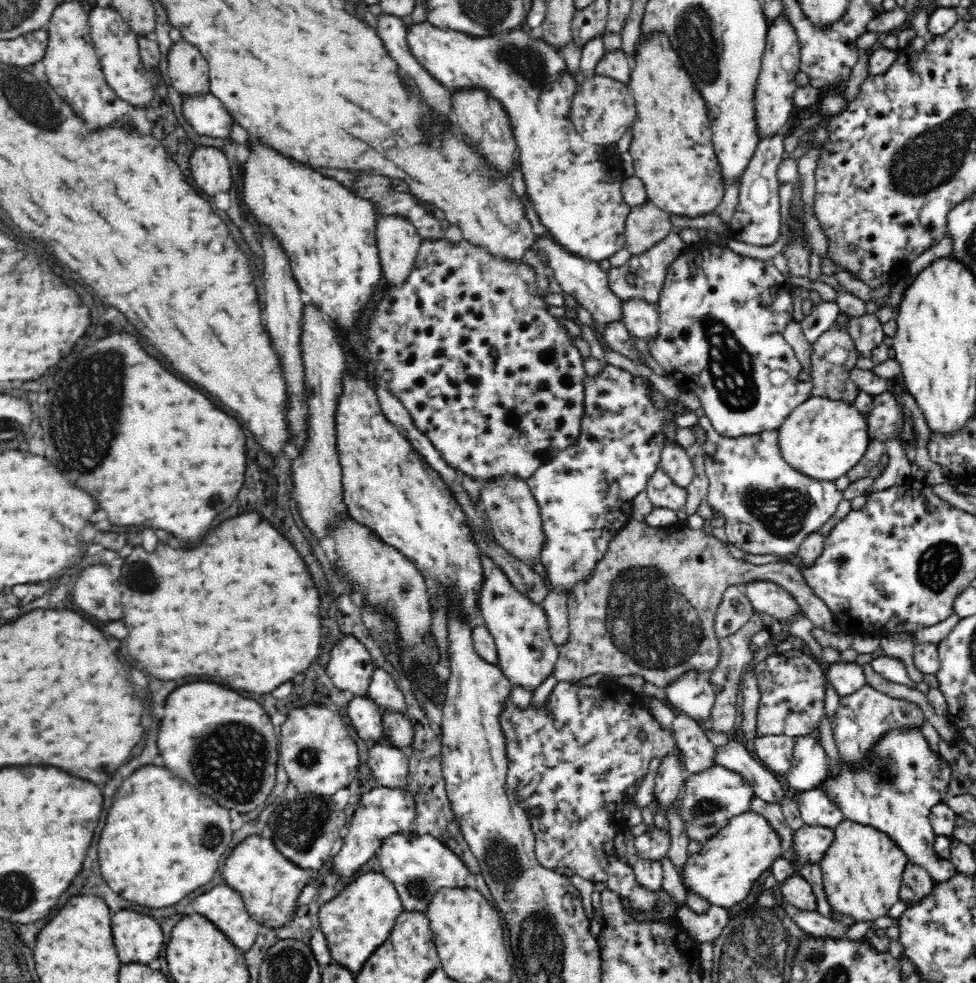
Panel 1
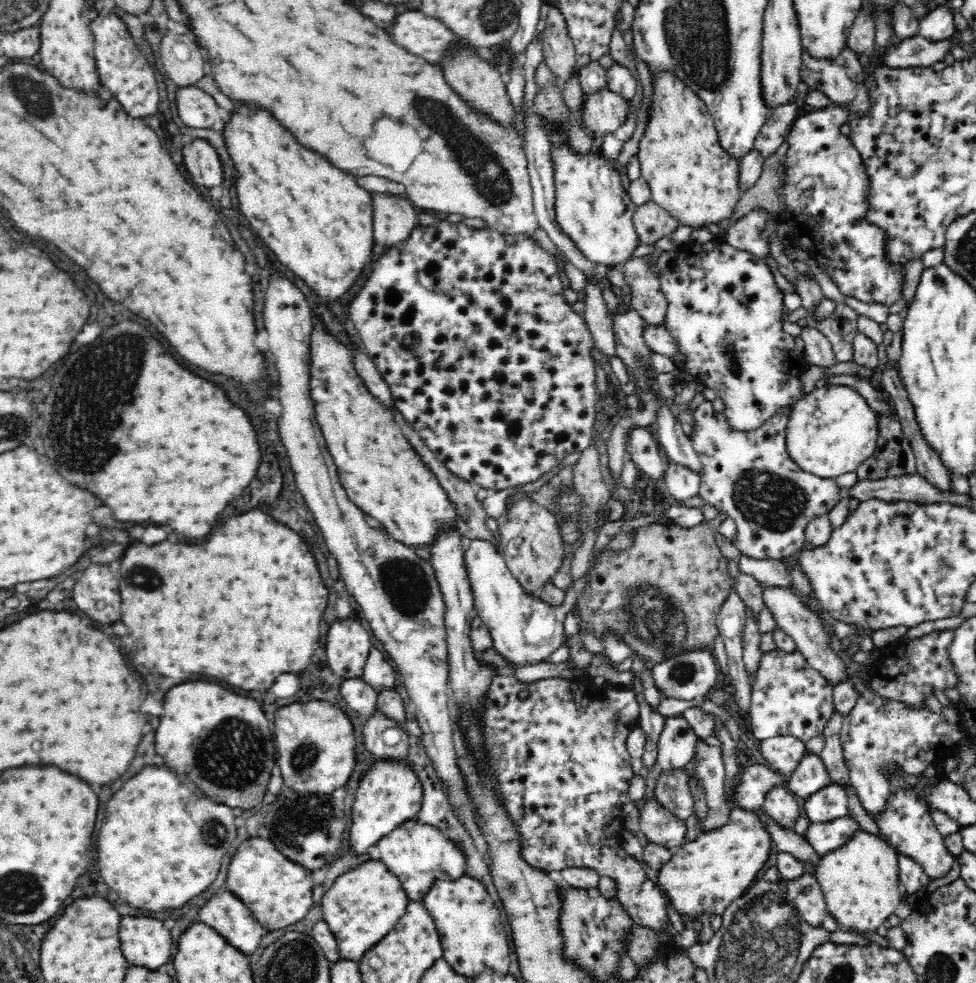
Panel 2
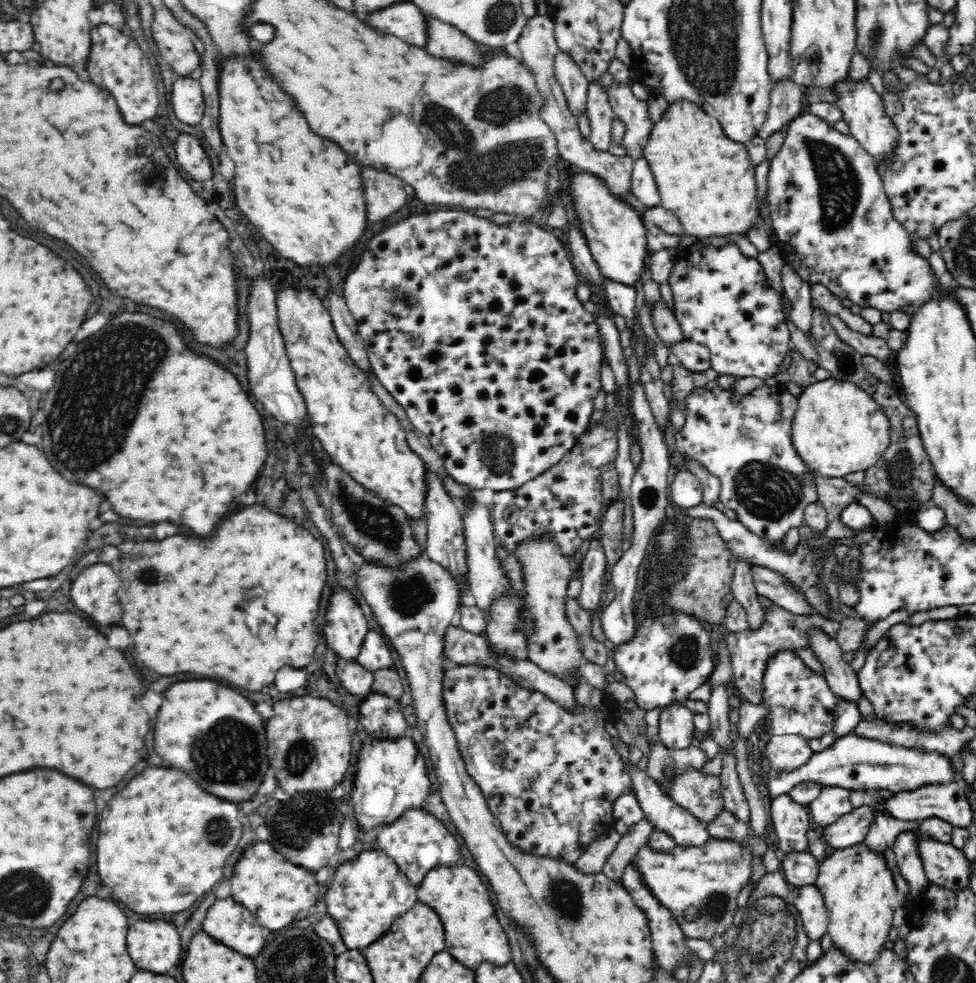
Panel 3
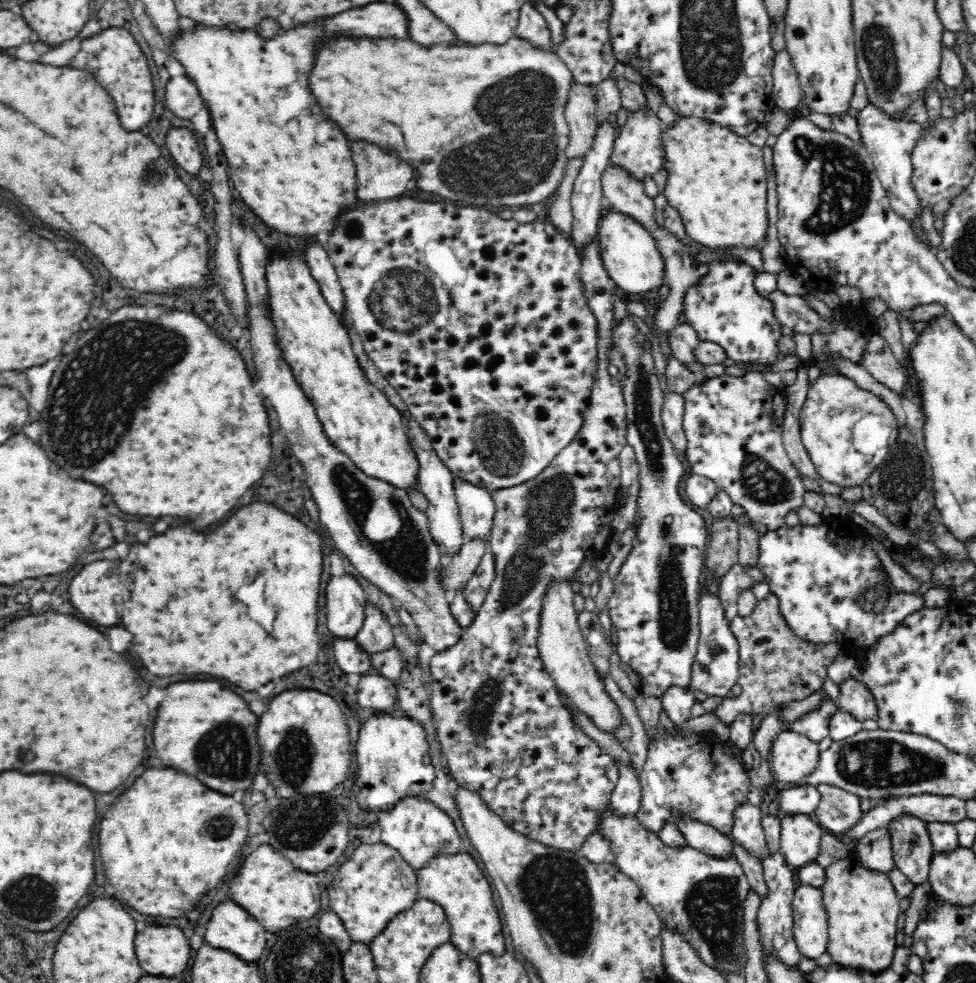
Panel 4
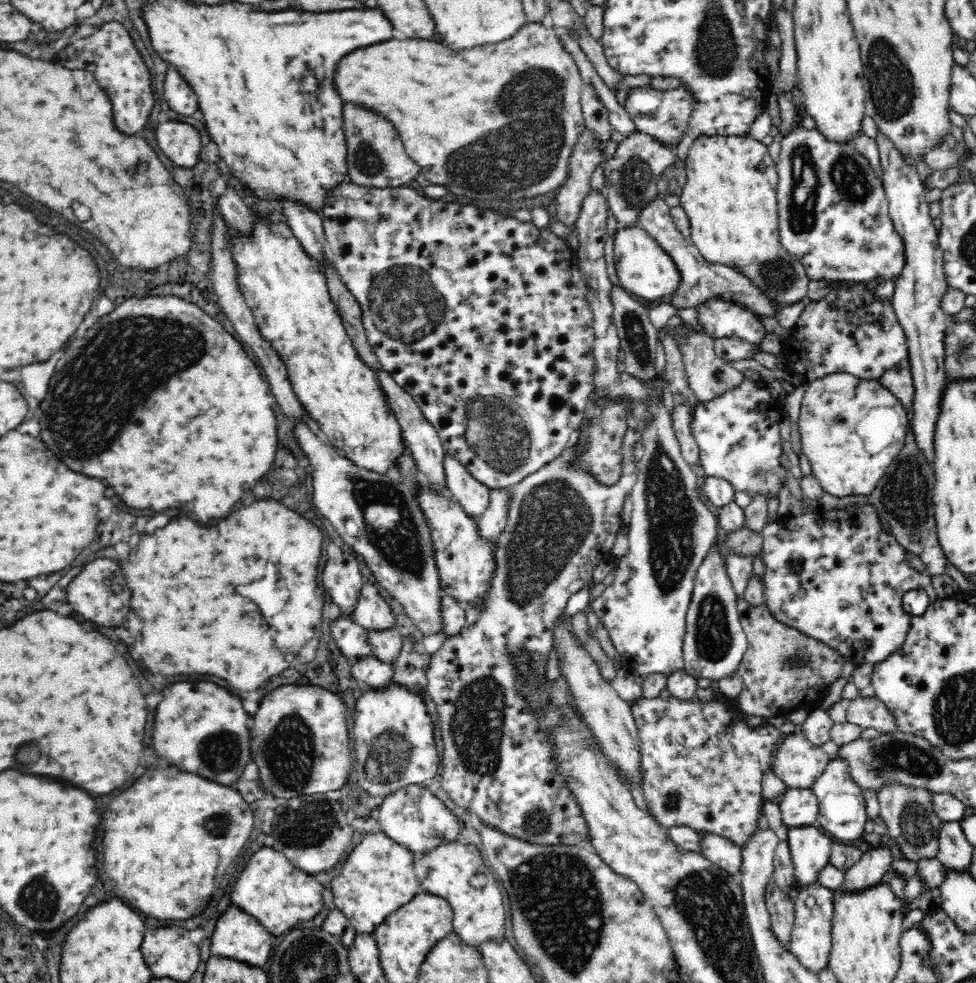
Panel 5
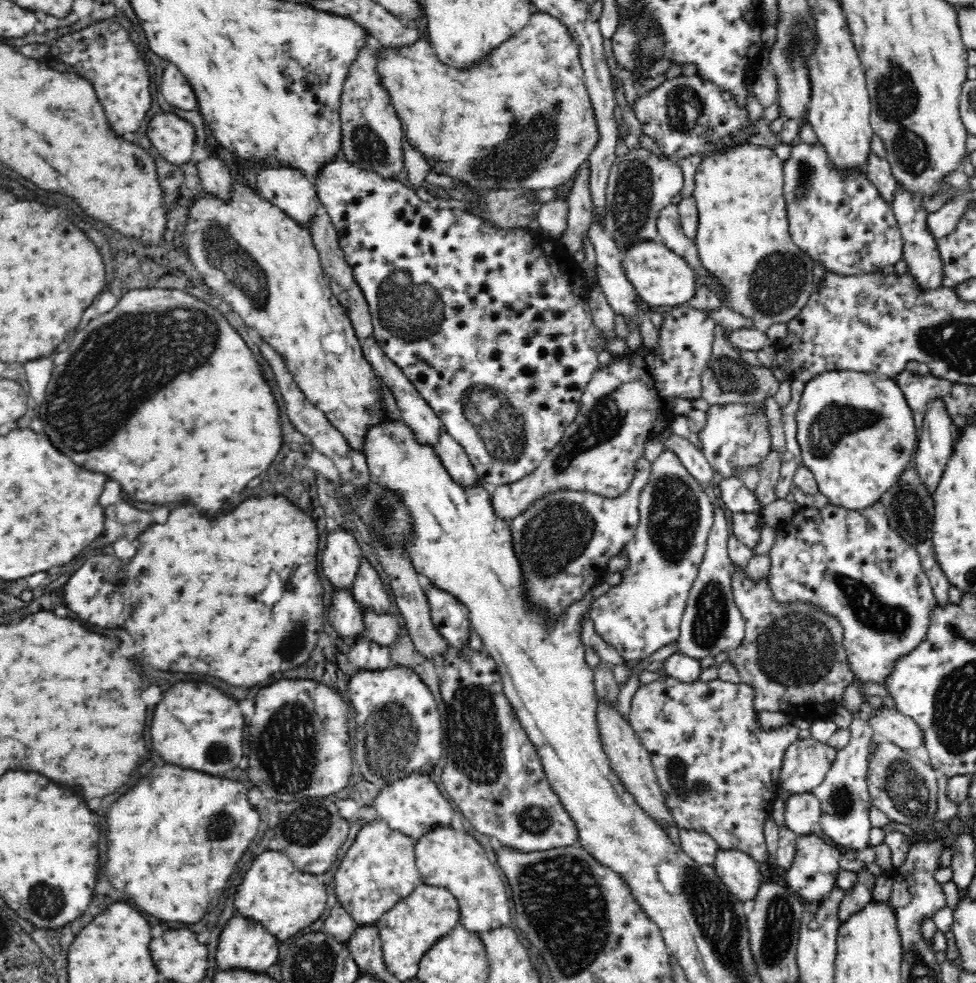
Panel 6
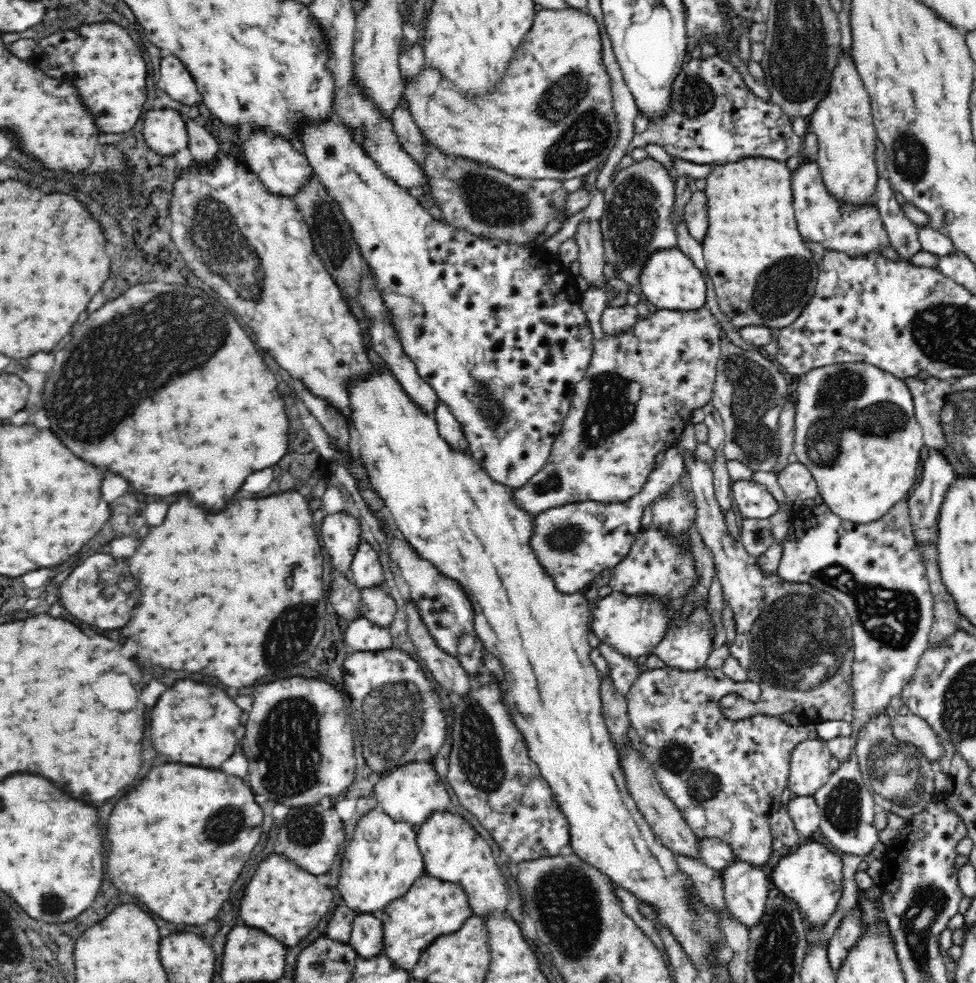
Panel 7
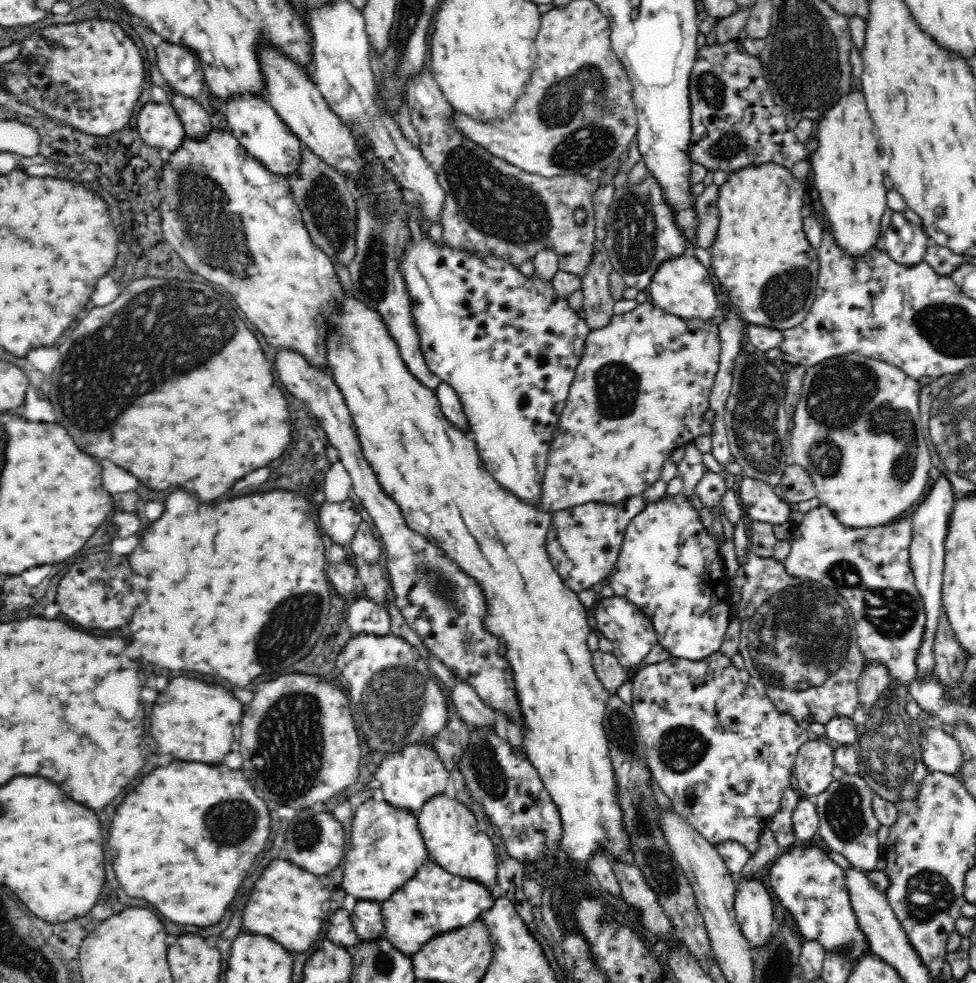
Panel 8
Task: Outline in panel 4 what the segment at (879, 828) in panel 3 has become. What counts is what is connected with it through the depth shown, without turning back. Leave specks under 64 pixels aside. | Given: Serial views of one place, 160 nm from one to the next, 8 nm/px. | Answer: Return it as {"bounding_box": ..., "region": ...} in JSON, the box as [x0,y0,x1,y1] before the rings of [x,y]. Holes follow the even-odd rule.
{"bounding_box":[855,827,895,873],"region":[[[888,827],[867,832],[855,842],[860,863],[866,868],[889,873],[895,868]]]}

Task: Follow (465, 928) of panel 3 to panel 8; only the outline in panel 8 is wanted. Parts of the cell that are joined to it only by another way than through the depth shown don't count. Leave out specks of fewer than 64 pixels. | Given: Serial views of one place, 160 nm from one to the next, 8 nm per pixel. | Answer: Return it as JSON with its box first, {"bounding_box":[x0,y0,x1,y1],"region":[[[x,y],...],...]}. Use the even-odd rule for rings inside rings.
{"bounding_box":[416,792,498,896],"region":[[[444,792],[433,794],[416,815],[431,860],[454,874],[483,882],[498,896],[495,846],[489,835],[480,829],[476,815],[459,798],[450,798]]]}

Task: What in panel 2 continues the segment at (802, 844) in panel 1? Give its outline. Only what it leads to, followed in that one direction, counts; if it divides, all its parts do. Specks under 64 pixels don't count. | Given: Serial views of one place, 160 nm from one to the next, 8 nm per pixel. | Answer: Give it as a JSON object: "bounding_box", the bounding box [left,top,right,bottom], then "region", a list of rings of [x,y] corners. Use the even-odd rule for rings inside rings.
{"bounding_box":[804,815,860,855],"region":[[[846,815],[828,822],[810,823],[804,838],[819,855],[825,855],[840,848],[858,828],[860,826]]]}

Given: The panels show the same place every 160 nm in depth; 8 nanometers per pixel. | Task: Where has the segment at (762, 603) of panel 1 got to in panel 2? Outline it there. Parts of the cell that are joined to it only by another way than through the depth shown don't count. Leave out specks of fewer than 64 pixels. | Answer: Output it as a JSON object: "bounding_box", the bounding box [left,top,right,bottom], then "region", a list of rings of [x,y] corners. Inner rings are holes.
{"bounding_box":[763,587,848,685],"region":[[[763,587],[763,602],[772,614],[777,623],[778,632],[783,635],[791,636],[796,643],[796,649],[806,658],[808,665],[814,670],[822,673],[833,685],[842,682],[848,673],[844,662],[830,649],[830,637],[824,631],[822,622],[817,618],[817,614],[812,612],[805,602],[803,602],[794,590],[788,587]]]}

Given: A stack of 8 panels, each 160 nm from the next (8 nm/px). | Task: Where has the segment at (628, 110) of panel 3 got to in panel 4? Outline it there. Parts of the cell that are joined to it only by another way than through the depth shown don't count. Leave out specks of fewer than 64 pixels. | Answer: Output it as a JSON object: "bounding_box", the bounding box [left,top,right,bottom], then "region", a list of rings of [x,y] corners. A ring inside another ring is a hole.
{"bounding_box":[610,109,665,181],"region":[[[644,109],[643,112],[629,112],[626,125],[622,128],[622,133],[617,137],[614,144],[610,157],[612,165],[624,167],[638,181],[661,170],[665,162],[661,142],[663,130],[662,120],[651,109]]]}

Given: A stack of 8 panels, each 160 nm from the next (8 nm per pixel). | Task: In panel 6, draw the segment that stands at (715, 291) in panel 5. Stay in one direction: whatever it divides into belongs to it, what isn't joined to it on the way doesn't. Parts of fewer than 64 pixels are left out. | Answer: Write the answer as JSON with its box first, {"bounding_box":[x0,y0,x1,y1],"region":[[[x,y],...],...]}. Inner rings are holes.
{"bounding_box":[657,204,720,297],"region":[[[669,204],[666,208],[662,208],[657,225],[659,242],[690,263],[690,267],[696,271],[696,284],[706,283],[706,285],[710,285],[720,297],[719,289],[716,289],[716,283],[711,282],[711,276],[707,273],[707,269],[701,266],[695,242],[687,238],[684,233],[680,222],[678,204]]]}

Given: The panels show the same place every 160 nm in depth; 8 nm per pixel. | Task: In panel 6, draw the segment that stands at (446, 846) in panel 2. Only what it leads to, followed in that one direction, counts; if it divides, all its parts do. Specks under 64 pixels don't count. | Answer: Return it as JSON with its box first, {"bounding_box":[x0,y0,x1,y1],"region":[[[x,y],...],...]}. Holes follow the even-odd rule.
{"bounding_box":[373,773,455,839],"region":[[[410,773],[406,778],[397,779],[382,787],[375,798],[373,808],[378,810],[378,818],[384,819],[394,830],[400,830],[413,839],[420,838],[433,826],[450,825],[455,810],[450,801],[440,793],[430,774]]]}

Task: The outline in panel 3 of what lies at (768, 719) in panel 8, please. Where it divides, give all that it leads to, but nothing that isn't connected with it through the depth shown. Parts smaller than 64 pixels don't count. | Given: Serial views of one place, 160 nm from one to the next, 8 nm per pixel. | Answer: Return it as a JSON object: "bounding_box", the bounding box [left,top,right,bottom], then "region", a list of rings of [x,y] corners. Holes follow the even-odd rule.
{"bounding_box":[601,769,725,880],"region":[[[688,769],[683,775],[674,775],[669,784],[671,798],[704,823],[714,821],[725,808],[723,783],[718,778],[702,776],[696,769]],[[642,819],[626,833],[616,845],[614,852],[609,856],[606,865],[601,872],[610,880],[620,880],[624,868],[636,859],[637,851],[646,846],[650,834],[652,834],[652,823]]]}

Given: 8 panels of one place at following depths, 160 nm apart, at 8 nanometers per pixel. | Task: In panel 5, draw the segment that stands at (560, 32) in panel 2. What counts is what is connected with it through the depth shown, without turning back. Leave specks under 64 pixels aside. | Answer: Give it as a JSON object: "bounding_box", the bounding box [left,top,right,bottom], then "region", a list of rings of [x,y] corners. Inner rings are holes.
{"bounding_box":[554,129,606,227],"region":[[[587,129],[570,156],[571,170],[568,180],[555,192],[554,214],[560,222],[570,227],[576,224],[584,199],[590,191],[594,170],[602,162],[606,161],[602,159],[598,145]]]}

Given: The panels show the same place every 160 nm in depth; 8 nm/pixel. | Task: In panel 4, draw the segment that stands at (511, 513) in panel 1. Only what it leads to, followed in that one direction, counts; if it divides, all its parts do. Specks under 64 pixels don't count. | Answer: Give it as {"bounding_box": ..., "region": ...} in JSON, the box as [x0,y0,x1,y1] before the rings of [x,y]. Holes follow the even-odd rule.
{"bounding_box":[536,582,620,734],"region":[[[568,582],[552,586],[548,598],[544,598],[544,614],[540,616],[539,637],[536,638],[539,656],[550,678],[558,690],[572,699],[573,704],[604,733],[614,734],[614,728],[620,724],[620,709],[603,685],[603,679],[588,656],[589,648],[578,628],[577,611],[574,610],[575,592]]]}

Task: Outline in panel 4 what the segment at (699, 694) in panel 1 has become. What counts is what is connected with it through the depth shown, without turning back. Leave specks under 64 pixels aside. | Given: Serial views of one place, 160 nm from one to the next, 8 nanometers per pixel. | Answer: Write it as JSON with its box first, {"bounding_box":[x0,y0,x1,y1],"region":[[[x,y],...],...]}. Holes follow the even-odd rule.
{"bounding_box":[607,317,708,697],"region":[[[625,317],[620,326],[615,329],[613,332],[613,340],[616,344],[616,347],[622,352],[623,356],[626,356],[627,373],[628,378],[626,382],[623,382],[623,393],[624,400],[627,410],[627,444],[633,447],[636,458],[638,458],[639,464],[639,481],[640,481],[640,494],[637,495],[637,510],[639,510],[639,516],[641,516],[641,521],[637,526],[636,536],[634,540],[627,548],[626,552],[628,556],[625,562],[622,564],[618,576],[615,578],[615,587],[614,594],[608,602],[607,608],[610,611],[610,619],[612,619],[612,625],[618,629],[614,639],[617,643],[617,653],[620,656],[620,669],[629,677],[631,677],[633,685],[637,688],[640,695],[646,695],[646,697],[658,697],[668,692],[670,687],[676,686],[680,688],[690,688],[691,687],[691,678],[693,675],[693,665],[696,664],[696,656],[698,656],[698,644],[700,636],[700,597],[698,594],[698,588],[700,588],[700,574],[702,574],[702,568],[706,562],[706,552],[707,552],[707,542],[708,542],[708,530],[706,530],[706,522],[704,518],[692,510],[690,506],[684,504],[682,496],[680,496],[680,482],[682,482],[682,476],[684,476],[684,468],[682,468],[682,462],[678,460],[676,452],[674,452],[674,445],[672,444],[671,439],[667,437],[667,434],[664,433],[663,422],[660,416],[664,404],[664,392],[660,388],[658,378],[656,378],[657,370],[654,369],[654,359],[653,355],[650,353],[644,353],[642,349],[642,342],[647,340],[650,335],[644,335],[636,326],[632,320],[628,320],[628,317]]]}

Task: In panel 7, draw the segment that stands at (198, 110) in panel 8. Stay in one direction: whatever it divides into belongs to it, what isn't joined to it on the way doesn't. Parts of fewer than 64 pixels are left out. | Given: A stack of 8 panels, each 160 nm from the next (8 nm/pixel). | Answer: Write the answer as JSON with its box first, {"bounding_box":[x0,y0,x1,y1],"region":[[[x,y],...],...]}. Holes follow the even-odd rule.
{"bounding_box":[186,118,219,163],"region":[[[186,118],[186,129],[189,138],[189,149],[194,161],[209,163],[215,159],[219,151],[218,142],[203,124],[203,118]]]}

